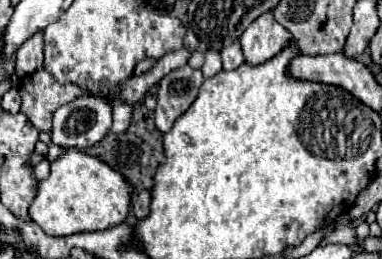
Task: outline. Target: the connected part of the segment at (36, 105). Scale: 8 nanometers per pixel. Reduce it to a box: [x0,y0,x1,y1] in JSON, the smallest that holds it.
[19,69,87,131]

